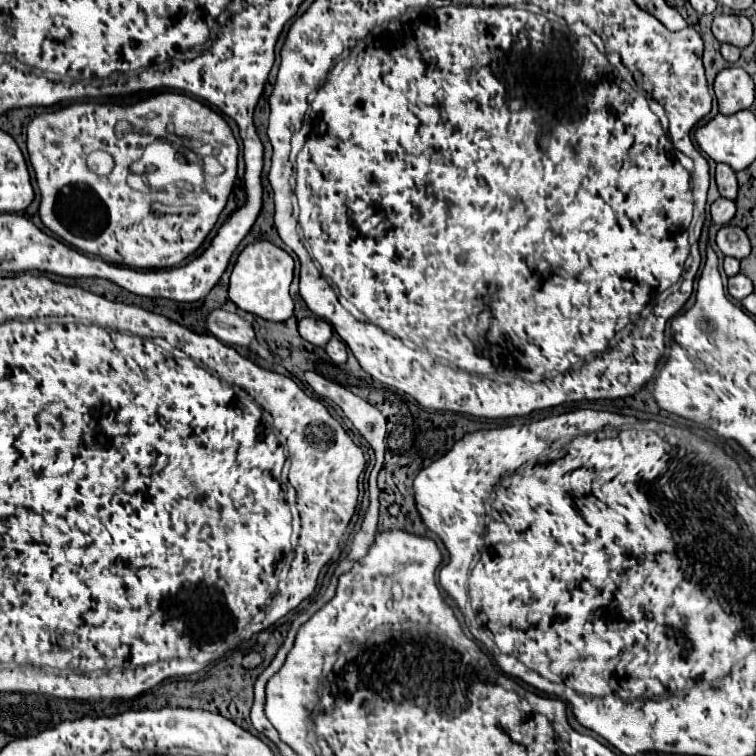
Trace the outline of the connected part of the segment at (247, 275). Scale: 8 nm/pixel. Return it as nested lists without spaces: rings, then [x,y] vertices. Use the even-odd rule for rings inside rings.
[[[255,241],[241,251],[233,267],[231,281],[229,281],[229,299],[243,311],[259,315],[267,321],[283,323],[293,315],[293,309],[295,309],[295,303],[289,295],[293,271],[295,271],[295,263],[289,253],[285,253],[283,249],[277,249],[269,241]]]

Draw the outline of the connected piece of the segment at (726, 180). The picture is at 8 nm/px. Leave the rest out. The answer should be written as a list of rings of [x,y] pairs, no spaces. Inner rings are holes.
[[[717,163],[715,181],[717,181],[721,197],[727,197],[727,199],[735,199],[737,197],[737,177],[735,177],[735,171],[729,165]]]

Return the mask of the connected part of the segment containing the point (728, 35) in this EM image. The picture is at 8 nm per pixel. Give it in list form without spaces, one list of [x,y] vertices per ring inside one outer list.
[[[737,13],[737,15],[717,15],[713,19],[713,35],[719,43],[731,43],[735,47],[749,45],[753,37],[753,25],[751,21]]]

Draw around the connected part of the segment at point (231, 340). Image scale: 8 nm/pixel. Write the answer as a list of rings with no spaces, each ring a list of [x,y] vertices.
[[[215,309],[207,317],[207,329],[211,335],[227,345],[249,345],[255,339],[253,327],[237,313]]]

